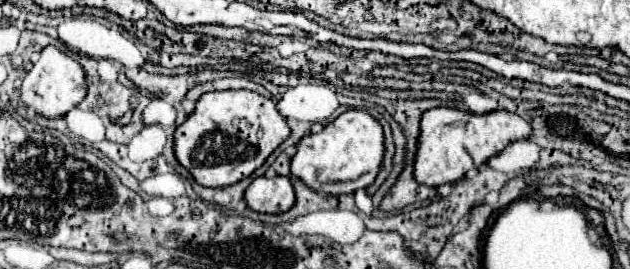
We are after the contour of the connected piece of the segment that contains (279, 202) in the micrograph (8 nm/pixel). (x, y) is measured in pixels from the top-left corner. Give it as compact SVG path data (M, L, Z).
M276 175L254 179L244 193L244 201L258 213L284 213L294 205L296 197L288 177Z

